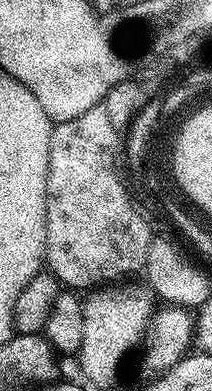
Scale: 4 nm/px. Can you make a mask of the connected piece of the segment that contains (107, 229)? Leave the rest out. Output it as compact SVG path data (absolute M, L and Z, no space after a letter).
M98 105L87 109L87 113L79 113L79 117L71 117L71 121L57 123L51 133L45 194L45 263L58 282L69 289L93 289L132 276L129 274L140 272L147 261L149 223L137 212L128 189L117 176L119 149L114 144L113 132L104 106Z

